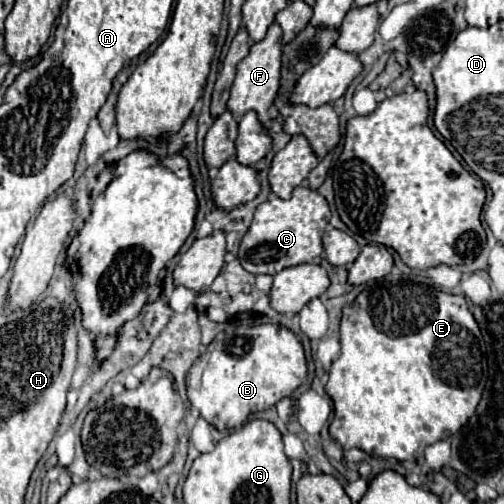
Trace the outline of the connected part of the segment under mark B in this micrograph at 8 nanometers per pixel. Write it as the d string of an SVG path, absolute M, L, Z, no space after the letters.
M236 326L220 332L186 376L190 404L220 432L240 428L250 414L276 406L306 380L306 358L300 340L284 326Z

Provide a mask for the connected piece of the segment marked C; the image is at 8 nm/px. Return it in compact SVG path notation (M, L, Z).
M298 186L292 192L290 200L282 200L278 196L270 196L264 204L260 204L254 212L254 220L240 240L238 260L244 270L250 274L278 274L284 268L308 264L322 254L322 234L330 220L330 208L324 196L318 192Z

